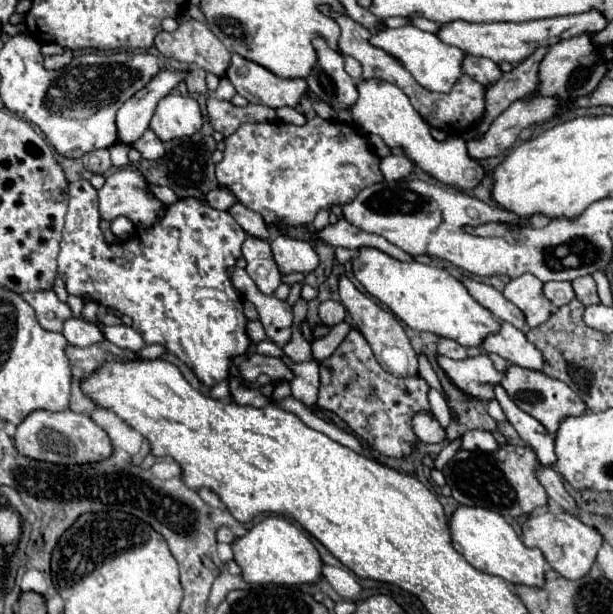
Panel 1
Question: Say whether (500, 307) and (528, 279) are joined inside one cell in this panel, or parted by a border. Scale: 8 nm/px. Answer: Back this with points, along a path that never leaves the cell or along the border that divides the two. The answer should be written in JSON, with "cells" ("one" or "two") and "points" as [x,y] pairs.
{"cells":"two","points":[[503,292],[503,295],[525,314],[529,328]]}

